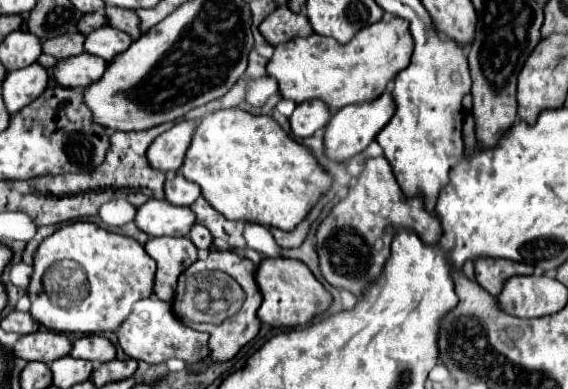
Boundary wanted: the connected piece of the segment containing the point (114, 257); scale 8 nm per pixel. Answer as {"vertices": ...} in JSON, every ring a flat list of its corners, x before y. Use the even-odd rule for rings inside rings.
{"vertices":[[71,222,55,230,49,238,45,238,33,254,33,274,31,284,27,288,31,300,31,316,41,326,53,332,69,332,69,334,99,334,99,332,115,332,117,326,127,318,133,305,141,298,151,296,155,276,155,260,145,254,143,246,127,236,107,232,91,222],[71,260,83,266,89,280,89,294,67,306,55,306,47,298,43,290,43,274,55,262]]}

